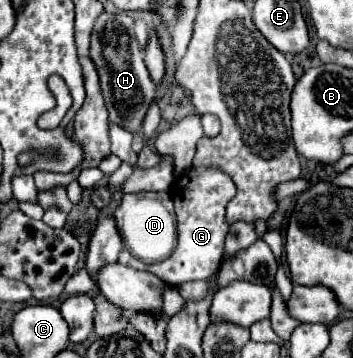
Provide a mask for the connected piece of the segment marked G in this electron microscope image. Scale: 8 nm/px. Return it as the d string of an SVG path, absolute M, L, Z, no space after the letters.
M190 168L182 176L182 180L176 180L174 192L178 192L178 194L172 194L176 216L178 216L178 246L172 252L172 256L166 258L164 262L148 266L136 260L128 250L122 250L118 262L130 268L152 272L170 286L180 286L184 282L194 282L194 280L208 280L220 268L222 244L230 228L230 224L226 222L226 204L236 194L234 182L230 180L228 174L216 168L200 168L200 170Z

